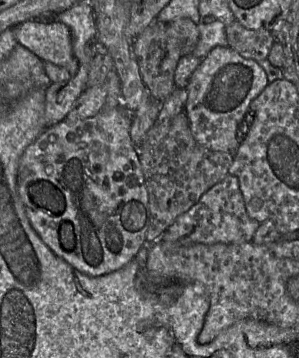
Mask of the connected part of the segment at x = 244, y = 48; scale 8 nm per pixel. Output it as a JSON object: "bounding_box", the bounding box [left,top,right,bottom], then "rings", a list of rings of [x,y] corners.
{"bounding_box":[225,19,276,62],"rings":[[[236,19],[226,27],[225,32],[230,48],[242,57],[257,62],[268,58],[272,46],[276,42],[273,33],[247,29]]]}

